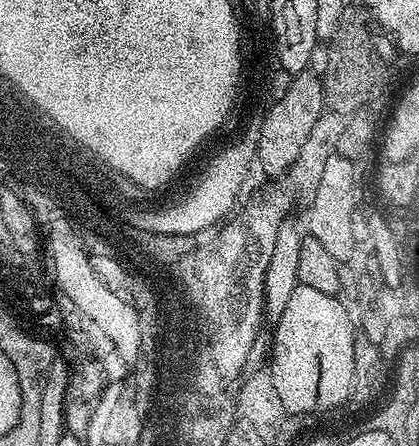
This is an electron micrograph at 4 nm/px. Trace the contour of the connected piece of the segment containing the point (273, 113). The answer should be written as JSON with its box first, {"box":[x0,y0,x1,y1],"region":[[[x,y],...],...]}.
{"box":[257,72,326,179],"region":[[[303,72],[292,80],[288,92],[261,115],[257,161],[262,162],[262,170],[268,177],[281,179],[294,167],[300,148],[304,148],[312,128],[316,128],[316,120],[320,120],[326,109],[321,77]]]}

